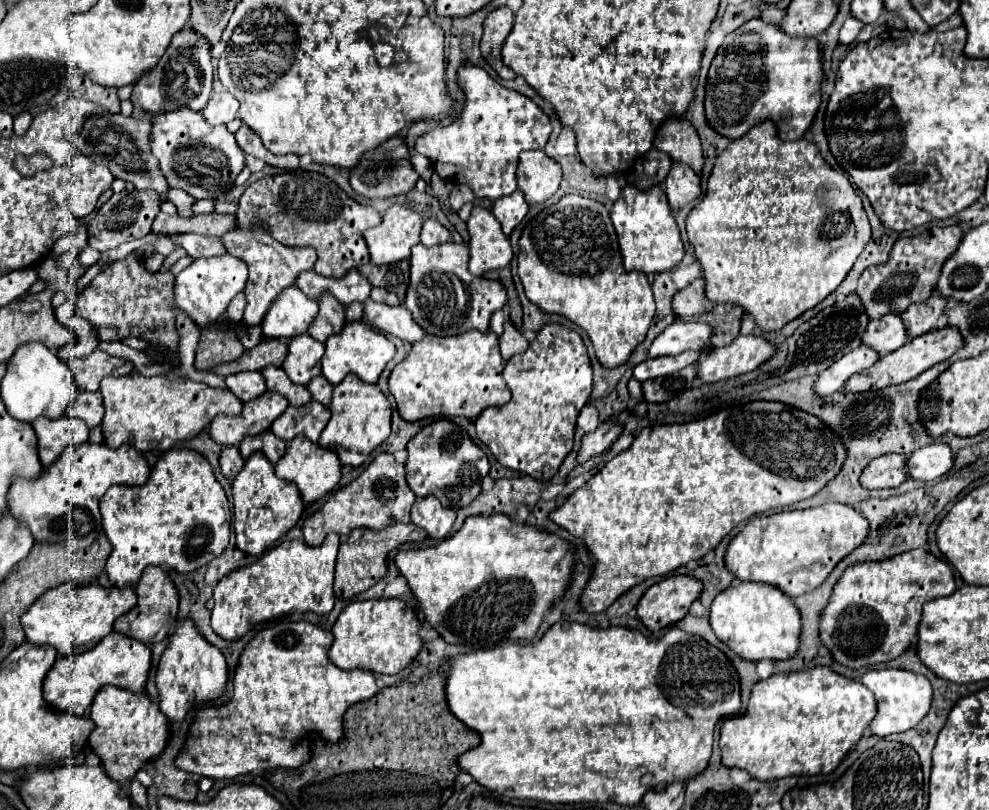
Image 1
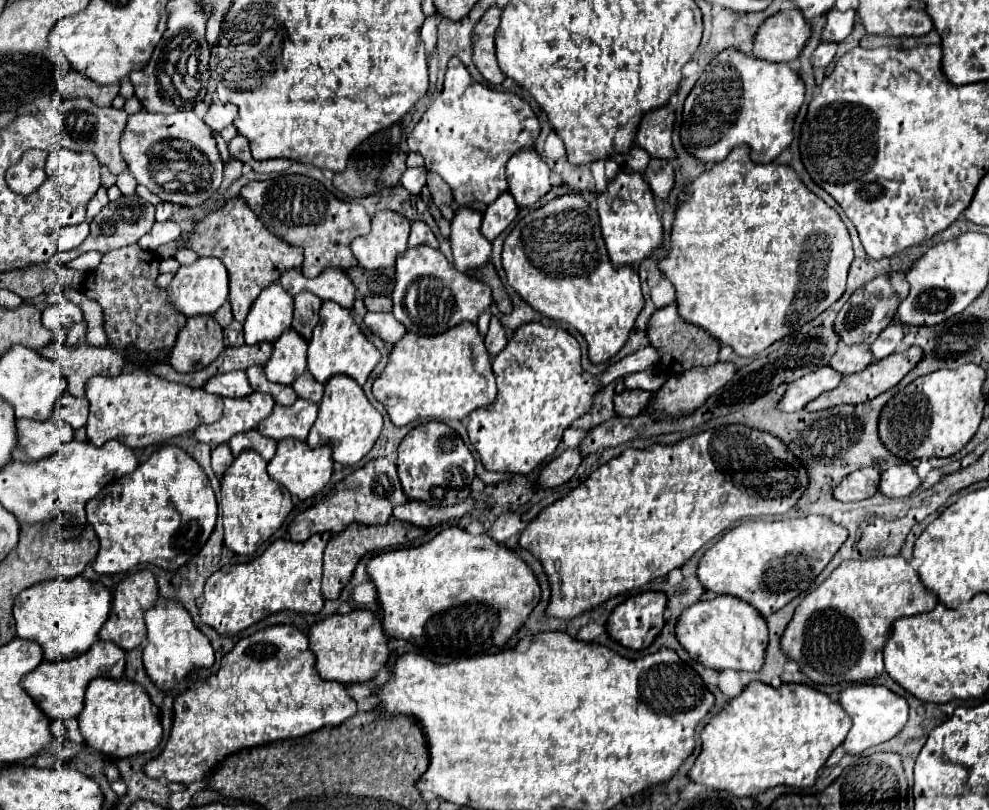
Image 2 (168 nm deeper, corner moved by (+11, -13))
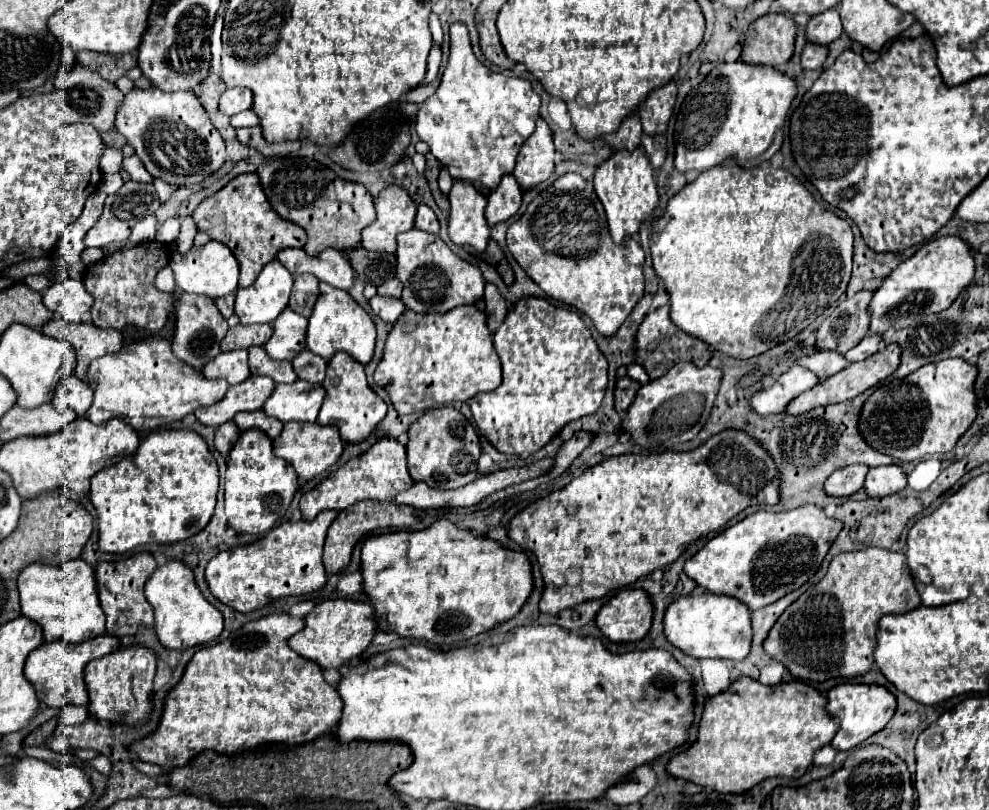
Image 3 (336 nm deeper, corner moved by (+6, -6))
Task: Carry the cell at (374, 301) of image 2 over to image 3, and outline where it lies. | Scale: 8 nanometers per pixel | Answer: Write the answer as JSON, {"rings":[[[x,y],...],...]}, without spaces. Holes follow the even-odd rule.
{"rings":[[[389,278],[385,280],[379,288],[377,288],[377,294],[387,294],[387,296],[395,296],[395,298],[401,298],[401,282],[397,278]]]}

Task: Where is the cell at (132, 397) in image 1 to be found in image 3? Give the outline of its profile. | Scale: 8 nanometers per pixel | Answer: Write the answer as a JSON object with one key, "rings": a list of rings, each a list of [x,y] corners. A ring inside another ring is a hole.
{"rings":[[[145,338],[123,346],[115,354],[95,358],[87,370],[87,382],[95,392],[87,418],[93,424],[121,418],[137,432],[167,426],[195,412],[199,406],[211,406],[219,402],[229,388],[225,380],[207,380],[199,370],[181,362],[165,338]]]}

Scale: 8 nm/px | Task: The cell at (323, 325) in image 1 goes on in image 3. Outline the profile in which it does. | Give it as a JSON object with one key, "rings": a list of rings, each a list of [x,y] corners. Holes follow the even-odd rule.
{"rings":[[[313,274],[297,276],[291,290],[289,306],[293,306],[297,314],[307,318],[313,312],[313,302],[317,300],[317,286],[319,286],[319,280],[313,278]]]}

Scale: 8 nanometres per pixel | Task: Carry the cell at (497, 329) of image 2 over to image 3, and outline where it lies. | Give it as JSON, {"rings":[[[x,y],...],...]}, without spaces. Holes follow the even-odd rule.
{"rings":[[[491,282],[485,284],[485,296],[483,296],[483,300],[485,300],[485,306],[487,306],[485,308],[485,312],[487,312],[487,326],[493,332],[493,330],[497,330],[497,326],[503,322],[503,318],[507,314],[507,302],[499,294],[497,286],[491,284]]]}

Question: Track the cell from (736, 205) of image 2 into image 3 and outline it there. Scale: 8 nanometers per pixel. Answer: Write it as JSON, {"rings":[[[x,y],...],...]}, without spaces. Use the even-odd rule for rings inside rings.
{"rings":[[[769,164],[759,165],[753,170],[737,170],[737,166],[715,166],[713,170],[705,170],[697,176],[695,182],[687,184],[681,192],[677,192],[673,198],[669,198],[665,212],[653,220],[651,224],[651,256],[653,256],[653,270],[663,280],[665,292],[669,294],[669,306],[671,306],[671,322],[683,330],[685,334],[703,340],[707,346],[711,346],[717,352],[723,352],[725,356],[737,358],[737,360],[749,360],[753,356],[759,356],[767,352],[769,348],[793,338],[801,330],[805,330],[817,316],[823,314],[825,308],[829,308],[833,302],[839,300],[839,296],[845,292],[847,282],[851,278],[851,256],[853,256],[853,232],[847,220],[837,218],[833,212],[829,212],[823,204],[819,204],[813,194],[805,185],[799,182],[791,173],[783,168],[773,168]]]}

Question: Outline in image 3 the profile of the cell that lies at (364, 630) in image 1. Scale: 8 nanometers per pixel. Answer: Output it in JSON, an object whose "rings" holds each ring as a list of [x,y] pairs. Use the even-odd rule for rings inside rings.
{"rings":[[[347,598],[323,600],[303,620],[305,628],[289,638],[289,646],[297,654],[317,662],[321,668],[339,668],[347,660],[357,658],[371,644],[373,634],[377,630],[373,608],[367,602],[357,602]]]}

